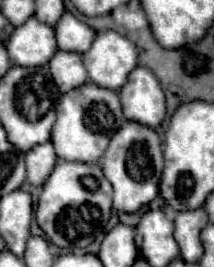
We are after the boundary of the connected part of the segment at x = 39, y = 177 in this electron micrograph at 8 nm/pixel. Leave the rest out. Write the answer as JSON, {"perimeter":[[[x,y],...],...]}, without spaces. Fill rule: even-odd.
{"perimeter":[[[46,141],[46,143],[38,145],[38,147],[32,147],[26,153],[28,183],[40,187],[46,181],[46,177],[50,175],[54,163],[56,163],[56,153],[54,153],[54,147],[52,147],[50,141]]]}

